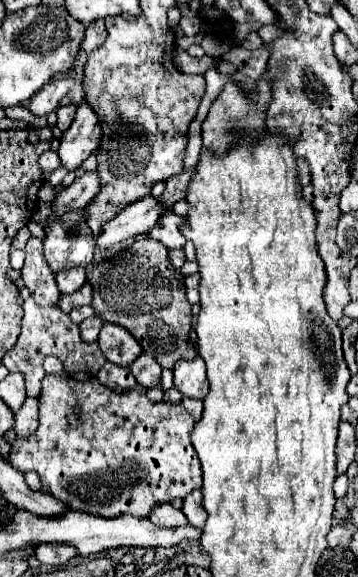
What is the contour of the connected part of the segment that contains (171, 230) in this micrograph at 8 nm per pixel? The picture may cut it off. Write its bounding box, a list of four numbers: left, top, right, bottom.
[148,212,186,248]

